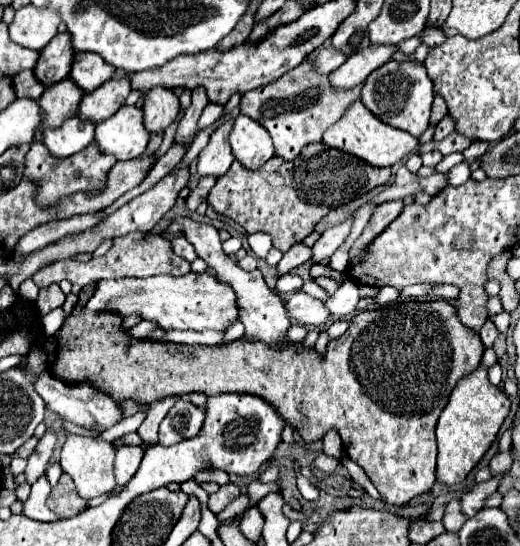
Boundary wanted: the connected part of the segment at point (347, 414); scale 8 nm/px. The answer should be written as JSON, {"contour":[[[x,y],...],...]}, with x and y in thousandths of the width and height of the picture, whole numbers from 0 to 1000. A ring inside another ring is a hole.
{"contour":[[[854,549],[754,553],[742,564],[692,571],[677,582],[665,612],[631,630],[623,652],[585,630],[531,637],[465,619],[419,634],[338,634],[292,623],[250,623],[246,608],[231,597],[235,582],[227,575],[177,575],[173,568],[146,568],[138,582],[127,582],[104,619],[88,619],[69,604],[69,623],[85,619],[85,641],[104,648],[96,681],[108,692],[131,703],[169,700],[208,718],[223,736],[254,729],[265,740],[292,740],[315,725],[350,725],[365,718],[388,718],[396,725],[427,718],[488,722],[527,744],[546,773],[573,788],[581,806],[592,813],[619,806],[631,788],[646,788],[658,802],[665,835],[708,868],[742,919],[765,927],[831,897],[838,883],[835,784],[842,762],[854,751],[877,700],[915,678],[931,645],[919,612],[881,590],[877,564]]]}

